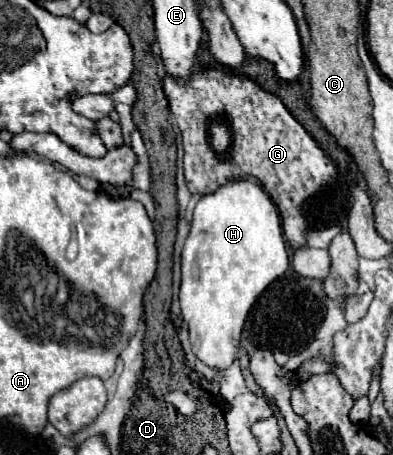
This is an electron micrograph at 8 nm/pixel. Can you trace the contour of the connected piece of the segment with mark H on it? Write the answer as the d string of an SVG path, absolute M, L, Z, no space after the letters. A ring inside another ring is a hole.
M229 180L213 194L205 194L197 202L191 232L185 240L181 254L183 278L181 278L179 302L183 320L189 326L193 352L197 354L199 360L217 368L227 368L235 360L239 336L253 302L273 280L277 280L287 270L287 266L289 256L285 248L279 212L259 184L251 180Z

